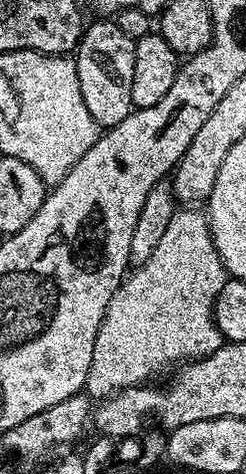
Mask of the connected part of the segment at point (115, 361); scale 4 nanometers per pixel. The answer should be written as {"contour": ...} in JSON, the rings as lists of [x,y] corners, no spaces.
{"contour":[[[192,206],[176,210],[154,254],[137,268],[132,268],[118,286],[114,298],[110,298],[110,306],[94,342],[94,358],[90,362],[86,385],[88,395],[93,398],[111,396],[123,388],[151,381],[163,368],[171,369],[181,362],[198,360],[218,350],[222,337],[216,326],[214,309],[222,286],[229,279],[222,258],[218,258],[207,215]]]}

